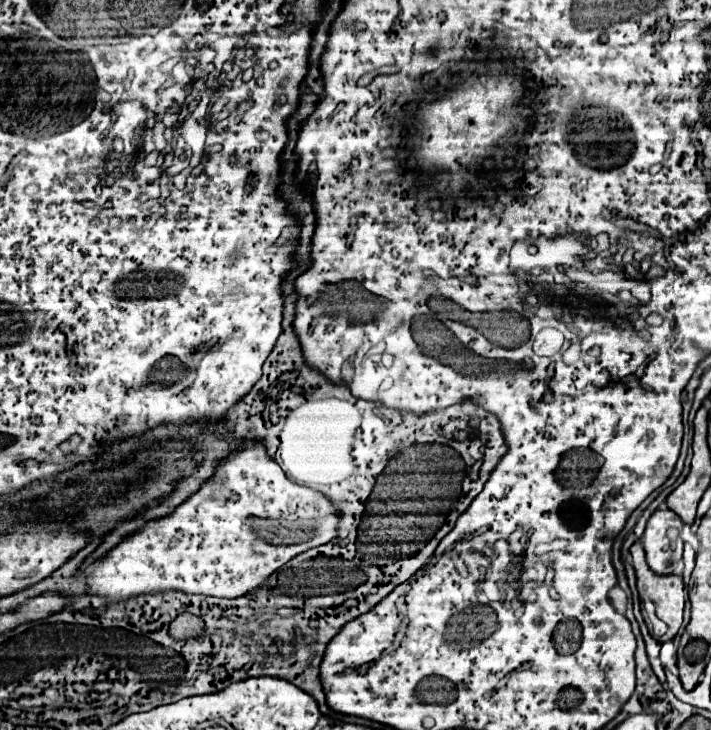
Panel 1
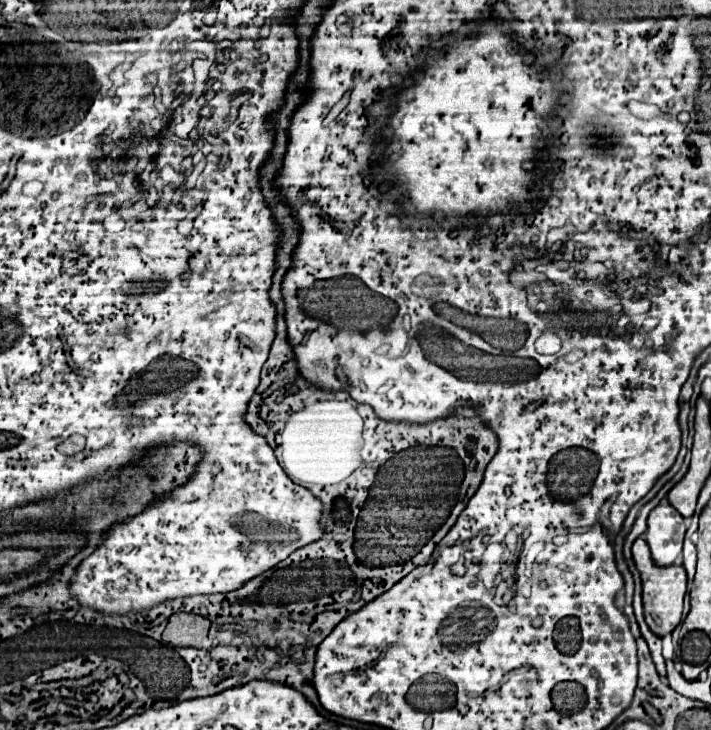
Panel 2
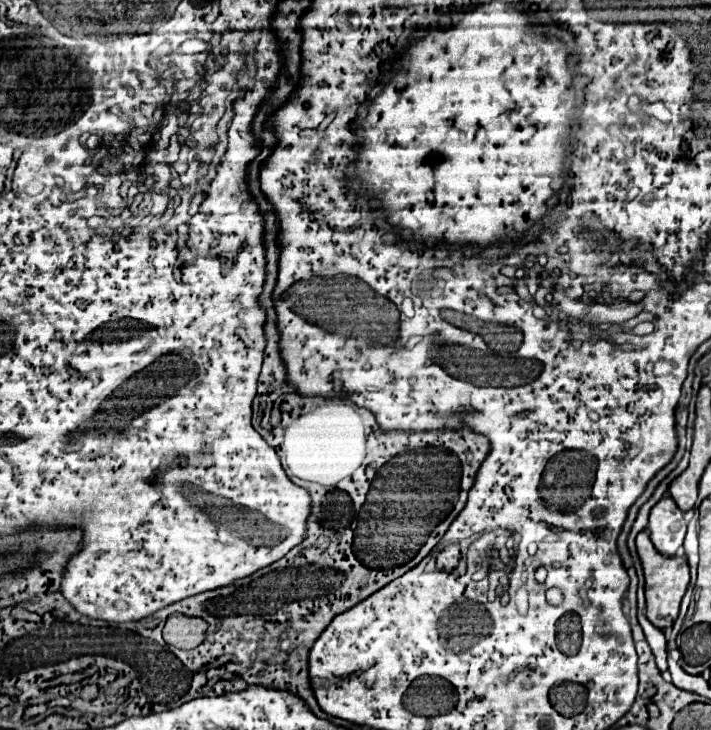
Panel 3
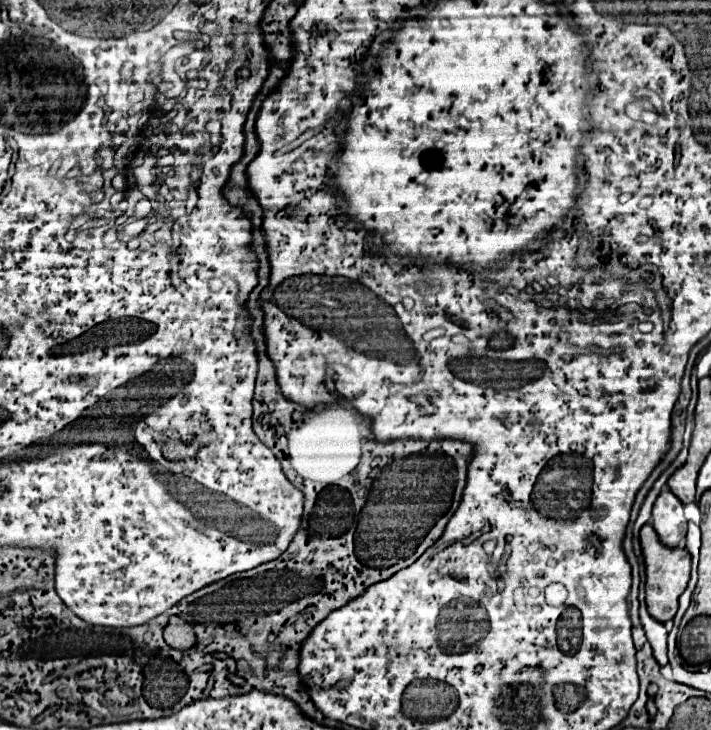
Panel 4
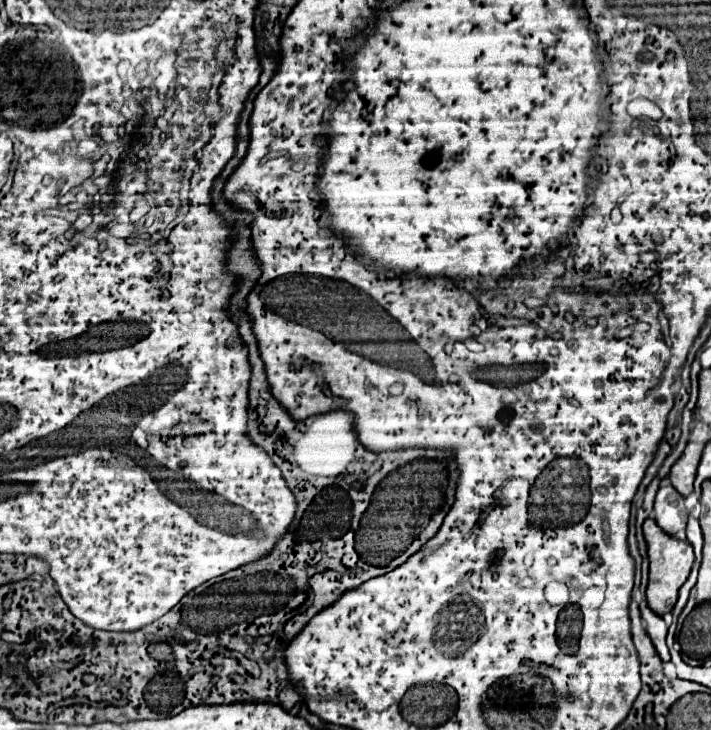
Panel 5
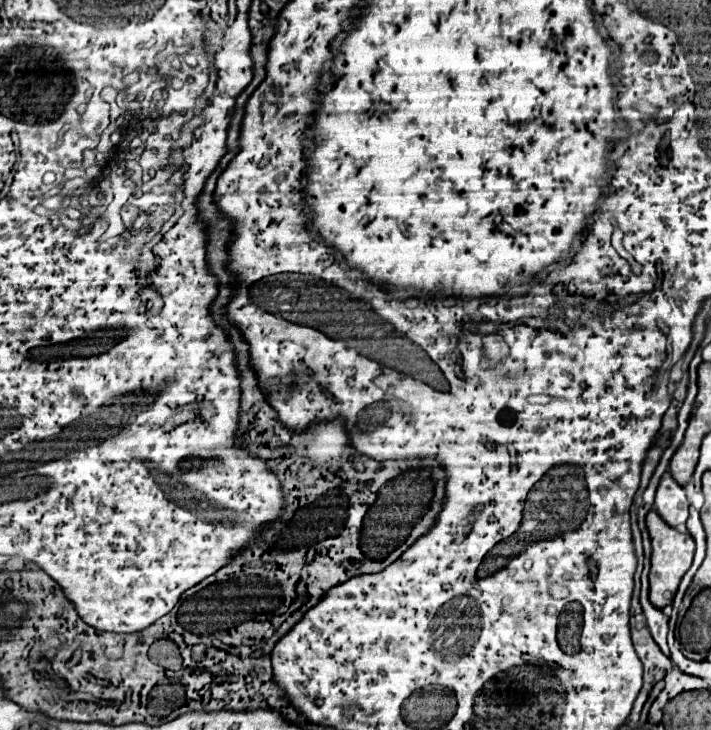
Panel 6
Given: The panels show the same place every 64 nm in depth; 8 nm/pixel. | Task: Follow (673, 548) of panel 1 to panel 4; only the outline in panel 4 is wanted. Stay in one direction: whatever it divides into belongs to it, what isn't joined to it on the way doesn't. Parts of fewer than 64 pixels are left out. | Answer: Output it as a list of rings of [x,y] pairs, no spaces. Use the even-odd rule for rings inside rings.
[[[668,488],[662,490],[652,508],[652,528],[656,530],[660,542],[664,542],[668,548],[680,546],[682,538],[686,536],[684,506],[674,494],[670,494]]]

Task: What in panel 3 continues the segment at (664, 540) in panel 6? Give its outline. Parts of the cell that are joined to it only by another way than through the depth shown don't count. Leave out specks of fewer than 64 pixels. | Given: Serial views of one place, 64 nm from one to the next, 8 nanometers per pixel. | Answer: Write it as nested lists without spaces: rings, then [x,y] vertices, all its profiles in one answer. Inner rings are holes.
[[[640,532],[636,536],[636,552],[640,556],[640,562],[642,562],[642,570],[644,570],[644,578],[646,578],[646,616],[648,620],[664,630],[664,628],[670,628],[674,624],[674,620],[678,618],[678,612],[680,612],[680,602],[682,602],[682,596],[688,588],[688,582],[690,582],[690,574],[688,574],[688,562],[686,558],[666,558],[662,554],[658,554],[648,538],[648,532]]]

